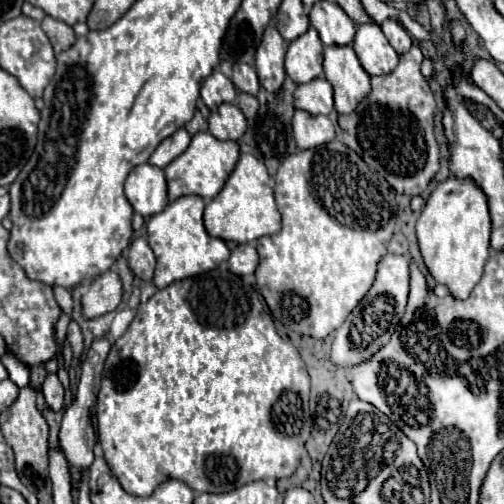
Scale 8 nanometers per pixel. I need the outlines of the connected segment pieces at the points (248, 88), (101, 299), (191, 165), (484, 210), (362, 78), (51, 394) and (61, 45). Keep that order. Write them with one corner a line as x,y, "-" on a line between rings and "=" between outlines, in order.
235,64
233,66
233,84
239,92
251,94
251,96
257,96
257,92
259,92
257,72
249,64
=
107,270
103,276
99,276
91,288
83,296
83,314
87,318
97,318
101,314
113,312
123,296
123,284
115,270
=
197,132
189,144
189,148
177,156
167,168
165,168
165,178
167,178
167,188
169,188
169,200
177,200
179,196
201,196
205,200
211,200
225,184
227,176
235,168
239,160
239,146
233,140
217,140
211,136
211,132
=
453,176
431,192
417,220
417,240
425,266
435,282
445,284
449,294
457,300
467,300
481,280
483,266
489,258
489,234
491,220
485,194
475,182
457,180
=
327,46
323,74
333,86
337,114
353,112
359,100
371,92
369,74
359,64
351,46
=
47,374
41,390
43,390
43,396
45,396
47,406
51,410
59,412
63,408
63,386
61,386
57,374
=
45,16
43,22
41,22
41,26
43,26
45,34
49,36
49,40
51,40
51,44
53,44
55,54
59,54
59,52
71,48
71,44
77,40
77,36
75,36
75,32
73,32
71,26
67,26
65,22
55,20
55,18
51,18
51,16

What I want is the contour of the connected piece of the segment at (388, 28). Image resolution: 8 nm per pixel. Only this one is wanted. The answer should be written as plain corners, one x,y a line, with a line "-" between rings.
385,20
385,22
381,24
381,30
383,30
383,34
387,36
389,44
395,48
397,54
409,52
409,48
411,48
413,42
411,42
411,36
407,34
407,30
405,30
399,22
395,22
395,20

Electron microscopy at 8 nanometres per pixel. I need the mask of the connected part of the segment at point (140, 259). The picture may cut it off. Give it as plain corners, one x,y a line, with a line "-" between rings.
135,238
129,246
129,268
133,270
133,274
143,280
143,282
151,282
153,280
153,272
155,272
155,256
153,250
149,248
145,238

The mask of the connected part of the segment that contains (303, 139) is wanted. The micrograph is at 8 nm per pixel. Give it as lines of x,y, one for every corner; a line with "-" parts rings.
297,110
293,116
293,136
297,148
307,150
335,140
335,128
327,116
311,116
309,112

